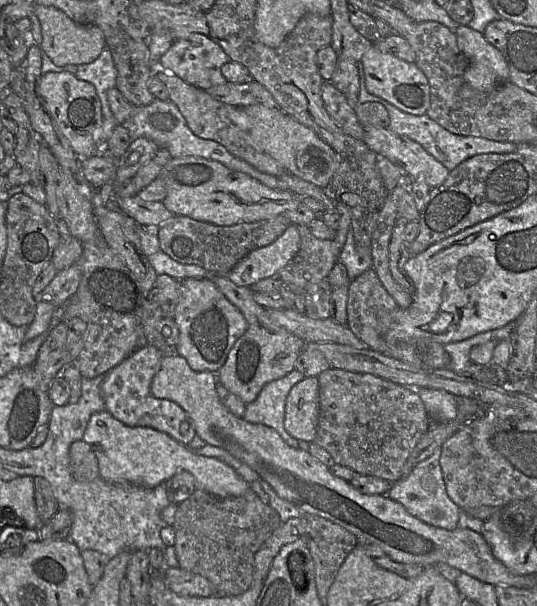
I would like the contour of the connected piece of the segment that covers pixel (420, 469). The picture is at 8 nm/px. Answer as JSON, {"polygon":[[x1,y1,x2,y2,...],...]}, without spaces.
{"polygon":[[437,448,430,456,419,462,407,476,394,482,386,496,402,504,409,514,424,523,446,530,453,530,457,527,461,509,450,499,446,492,439,457,440,448]]}

